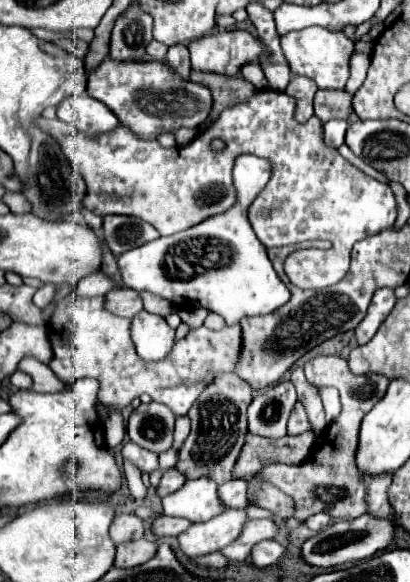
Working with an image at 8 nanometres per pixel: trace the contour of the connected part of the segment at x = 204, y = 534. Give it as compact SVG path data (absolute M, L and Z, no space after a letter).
M225 510L209 522L191 524L177 536L179 548L185 556L203 556L217 552L241 534L245 520L245 510Z

